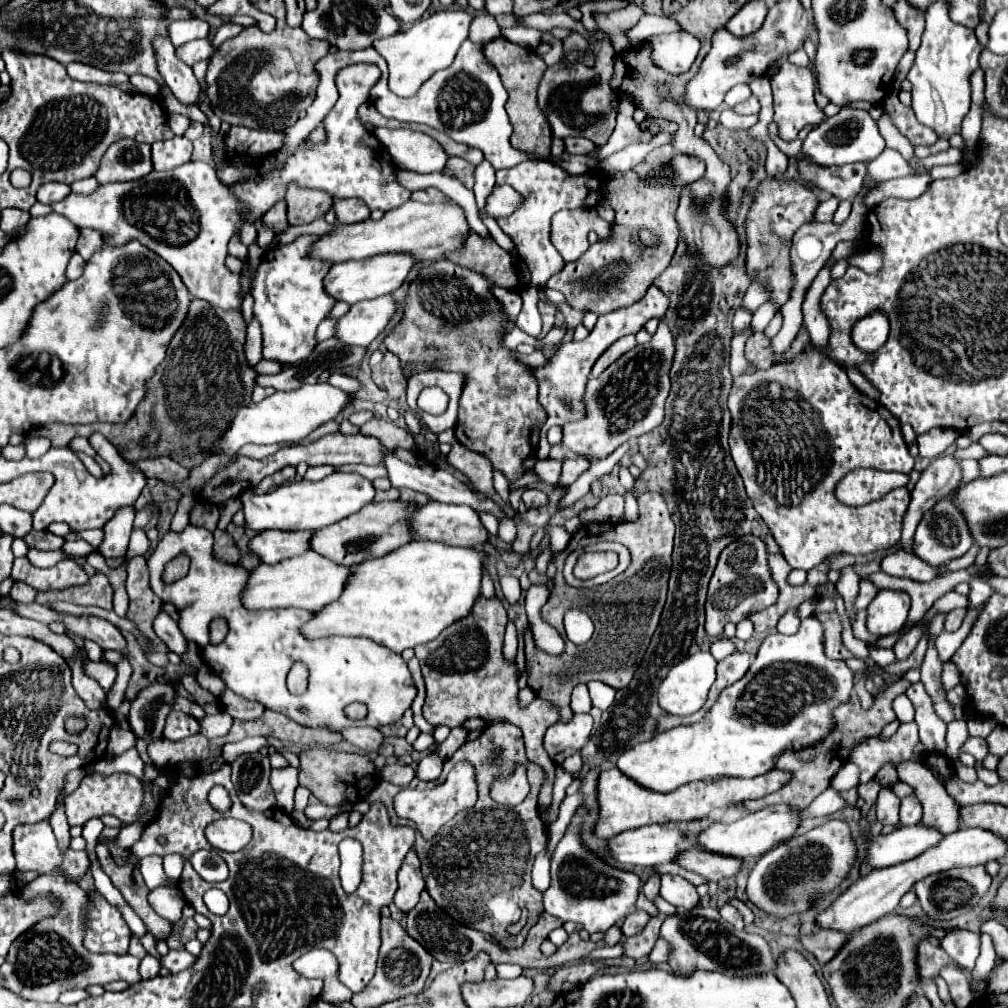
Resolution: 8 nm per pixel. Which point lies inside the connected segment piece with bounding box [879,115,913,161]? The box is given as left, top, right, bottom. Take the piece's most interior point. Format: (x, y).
(894, 139)

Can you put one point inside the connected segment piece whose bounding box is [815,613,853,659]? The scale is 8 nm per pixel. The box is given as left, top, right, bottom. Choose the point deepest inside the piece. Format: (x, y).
(833, 648)

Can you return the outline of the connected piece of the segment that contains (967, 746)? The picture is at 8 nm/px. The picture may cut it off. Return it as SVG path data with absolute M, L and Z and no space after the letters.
M969 737L963 747L961 747L963 753L971 753L977 761L981 761L985 755L987 755L987 741L985 739L979 739L979 737Z

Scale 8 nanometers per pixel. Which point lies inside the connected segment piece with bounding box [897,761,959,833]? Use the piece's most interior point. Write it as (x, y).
(940, 810)

